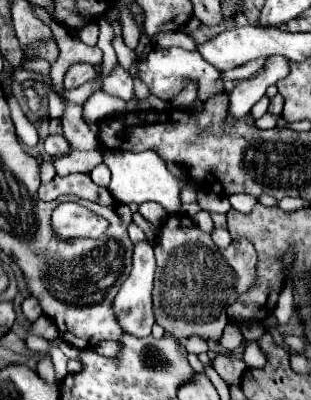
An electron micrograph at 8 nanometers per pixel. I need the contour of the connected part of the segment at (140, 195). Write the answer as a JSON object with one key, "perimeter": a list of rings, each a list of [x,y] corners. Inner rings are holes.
{"perimeter":[[[104,149],[102,155],[104,155],[104,163],[112,171],[112,181],[110,181],[108,189],[118,203],[142,205],[146,201],[156,201],[166,211],[180,211],[180,189],[182,189],[182,185],[194,187],[194,183],[190,179],[176,179],[166,169],[166,163],[154,151],[130,153],[130,151],[118,151],[118,149],[116,151]]]}

